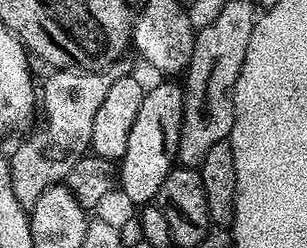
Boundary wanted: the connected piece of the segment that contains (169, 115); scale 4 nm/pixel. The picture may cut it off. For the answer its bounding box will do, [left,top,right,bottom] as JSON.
[118,80,184,204]

